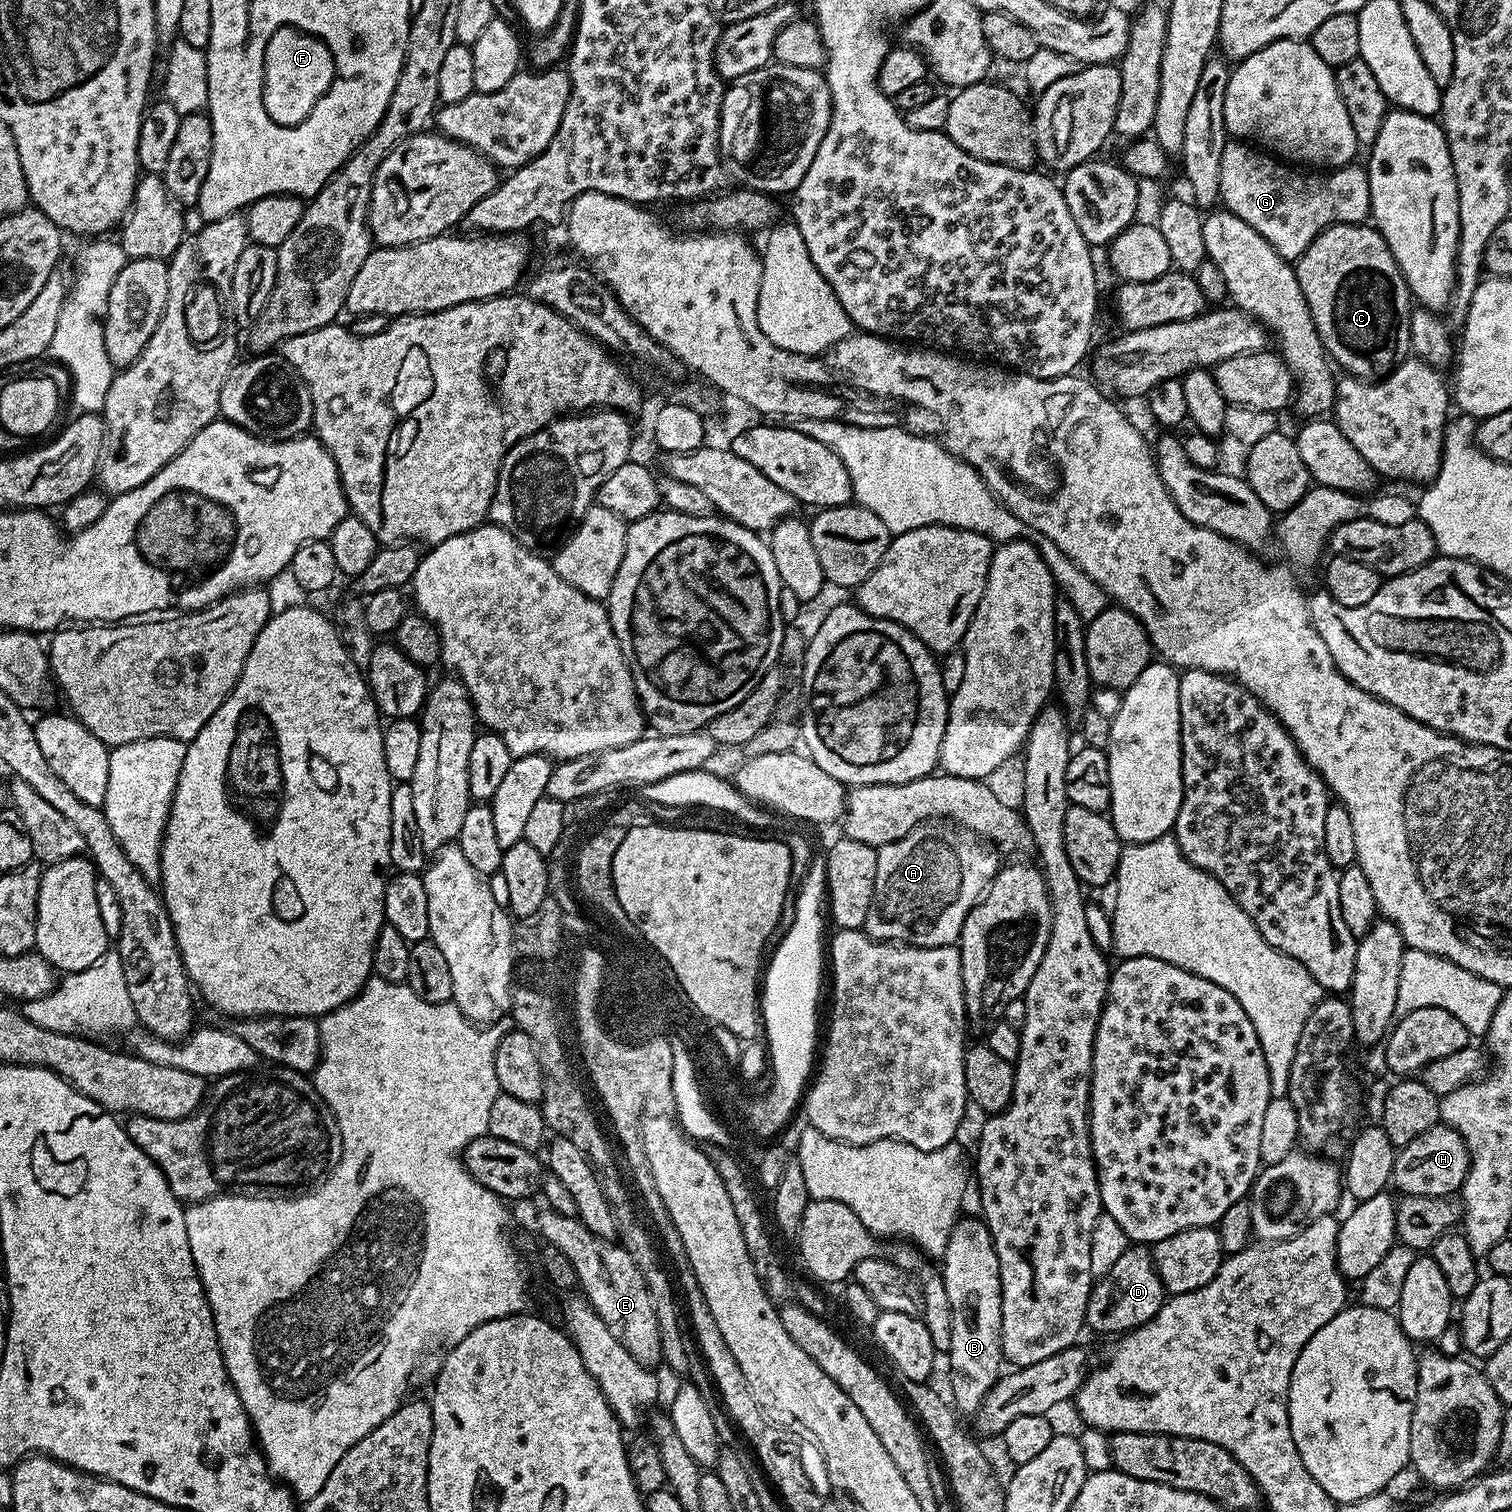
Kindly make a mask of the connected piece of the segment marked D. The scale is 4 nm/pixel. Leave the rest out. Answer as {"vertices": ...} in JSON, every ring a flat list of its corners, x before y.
{"vertices":[[1132,1242,1119,1256,1118,1262,1114,1262,1114,1266,1107,1268,1093,1283,1084,1323,1096,1332,1133,1332,1135,1328,1150,1322,1154,1314,1162,1310,1165,1302,1164,1283,1162,1278,1158,1278,1158,1270,1152,1261,1151,1247]]}

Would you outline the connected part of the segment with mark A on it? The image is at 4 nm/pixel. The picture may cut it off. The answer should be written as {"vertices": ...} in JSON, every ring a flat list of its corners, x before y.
{"vertices":[[947,819,923,820,906,838,879,848,874,898,862,929,869,940,913,944,916,948,959,941,970,910,998,871,998,863,979,839,959,834,964,835]]}

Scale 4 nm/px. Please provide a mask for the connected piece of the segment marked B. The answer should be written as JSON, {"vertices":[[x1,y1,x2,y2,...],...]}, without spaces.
{"vertices":[[965,1218,957,1219,956,1224,952,1227,952,1233,948,1239,948,1245,942,1257,942,1275,944,1278,944,1285,946,1286,946,1295,950,1297,950,1310,954,1314,954,1330,950,1333,950,1350,946,1353,946,1360,948,1360,948,1368,952,1371,952,1396,950,1395,951,1403,954,1405,957,1413,975,1414,982,1406,982,1402,986,1398,986,1394,996,1385,997,1380,1002,1375,1002,1367,1005,1363,1004,1351,1002,1350,1002,1282,1000,1281,1000,1263,998,1262,998,1254,994,1250,994,1242,992,1235,988,1229,987,1224,983,1219,976,1218,976,1220,964,1220]]}

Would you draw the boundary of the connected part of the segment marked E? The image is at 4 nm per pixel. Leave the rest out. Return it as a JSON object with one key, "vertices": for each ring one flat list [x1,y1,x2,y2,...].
{"vertices":[[520,1202,515,1205,514,1212,528,1228,533,1228,544,1244,553,1244,570,1258,570,1263,578,1274,578,1285,583,1299,592,1305,592,1309,606,1322,610,1334,634,1354,639,1364,656,1366,661,1363,664,1351,658,1330,658,1314,648,1289,642,1270,638,1270,638,1262,630,1258,630,1254,619,1242,594,1234,576,1216,558,1214,553,1208,540,1206,537,1210,532,1202]]}

